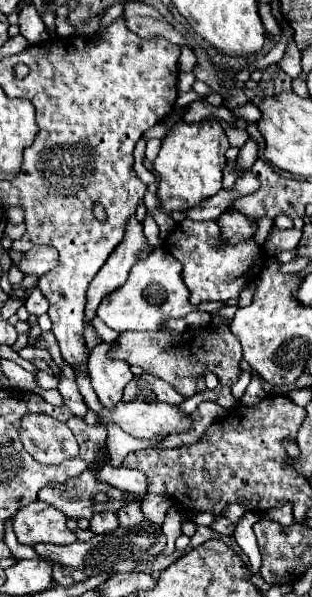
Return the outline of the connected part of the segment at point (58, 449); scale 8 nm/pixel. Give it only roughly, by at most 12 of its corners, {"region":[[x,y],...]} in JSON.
{"region":[[25,415],[23,447],[39,463],[79,455],[71,429],[51,415]]}

